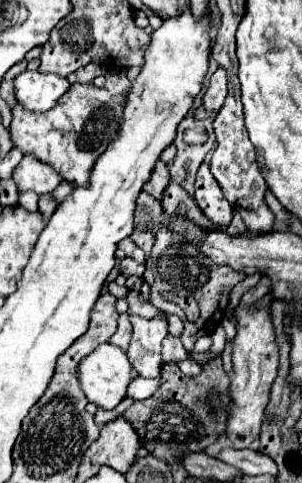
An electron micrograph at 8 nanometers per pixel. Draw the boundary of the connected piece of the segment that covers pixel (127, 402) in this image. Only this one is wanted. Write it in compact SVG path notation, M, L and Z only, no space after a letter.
M127 396L127 398L125 398L125 400L121 400L121 404L119 404L117 408L113 408L113 410L97 410L97 414L95 414L97 424L99 424L99 426L105 426L107 422L111 422L111 420L115 420L115 418L123 416L123 412L125 412L133 402L135 402L135 400Z

